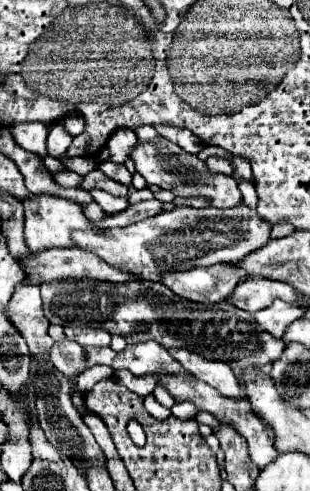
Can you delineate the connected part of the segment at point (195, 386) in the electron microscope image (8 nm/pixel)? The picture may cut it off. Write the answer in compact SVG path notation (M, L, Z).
M146 341L146 343L132 343L128 345L124 351L120 351L120 355L116 351L112 351L110 347L102 347L102 349L96 349L96 347L88 347L86 349L88 353L88 365L110 365L114 371L118 369L126 369L130 371L132 375L136 377L146 377L146 375L152 375L156 377L158 385L162 385L176 401L190 401L194 403L200 411L208 411L212 413L220 423L224 425L230 425L234 427L246 441L248 441L248 449L250 449L250 459L254 461L254 465L258 469L266 467L268 463L272 463L272 459L276 459L278 451L274 449L274 433L264 427L264 423L260 423L260 419L254 415L250 403L246 397L242 397L242 401L236 401L236 399L226 399L222 395L218 395L218 391L214 391L210 385L198 381L194 375L190 375L164 347L160 347L158 343L154 341Z

